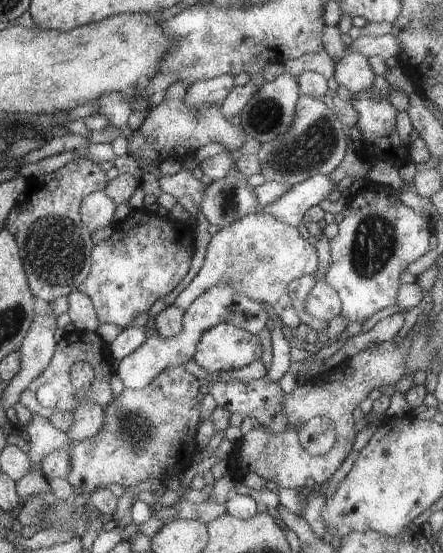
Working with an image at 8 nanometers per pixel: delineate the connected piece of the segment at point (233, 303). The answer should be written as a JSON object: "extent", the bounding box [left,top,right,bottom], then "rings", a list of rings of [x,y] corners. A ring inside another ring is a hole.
{"extent":[116,284,268,390],"rings":[[[223,284],[214,285],[185,310],[185,321],[179,334],[168,338],[159,334],[149,336],[139,348],[117,362],[116,375],[125,388],[139,390],[149,385],[162,371],[175,366],[184,366],[193,357],[197,343],[208,329],[225,322],[251,335],[257,335],[259,331],[263,331],[267,318],[268,313],[261,308],[258,301],[237,293],[232,287]]]}

